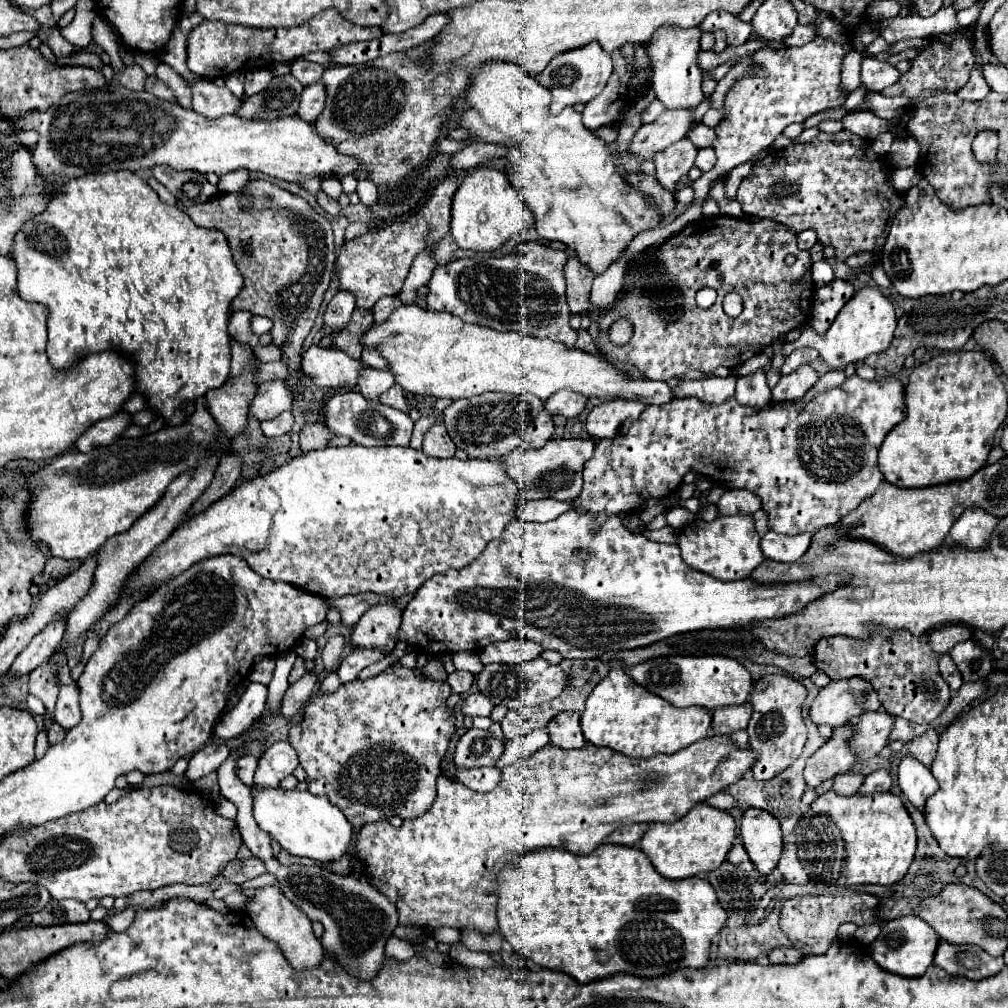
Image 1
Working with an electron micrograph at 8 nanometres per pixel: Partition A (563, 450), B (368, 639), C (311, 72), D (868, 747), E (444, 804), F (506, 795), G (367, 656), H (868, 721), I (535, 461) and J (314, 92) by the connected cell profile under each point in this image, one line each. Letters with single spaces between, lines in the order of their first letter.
A I
B
C
D H
E F
G
J

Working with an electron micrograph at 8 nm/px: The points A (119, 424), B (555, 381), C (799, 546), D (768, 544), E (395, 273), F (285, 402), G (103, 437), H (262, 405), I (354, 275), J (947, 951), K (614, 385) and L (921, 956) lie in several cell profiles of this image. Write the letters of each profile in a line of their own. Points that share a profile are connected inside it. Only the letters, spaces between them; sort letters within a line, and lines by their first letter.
A G
B K
C D
E I
F H
J
L

